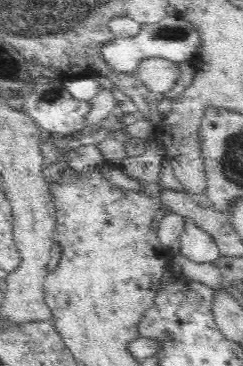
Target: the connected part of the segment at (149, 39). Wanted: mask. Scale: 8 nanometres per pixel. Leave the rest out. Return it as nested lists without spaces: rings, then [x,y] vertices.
[[[165,17],[159,23],[145,24],[135,37],[115,38],[107,45],[101,47],[101,56],[113,71],[117,73],[133,73],[137,71],[139,64],[152,58],[164,58],[179,64],[180,61],[193,60],[201,51],[200,35],[194,27],[183,21],[181,17]]]

